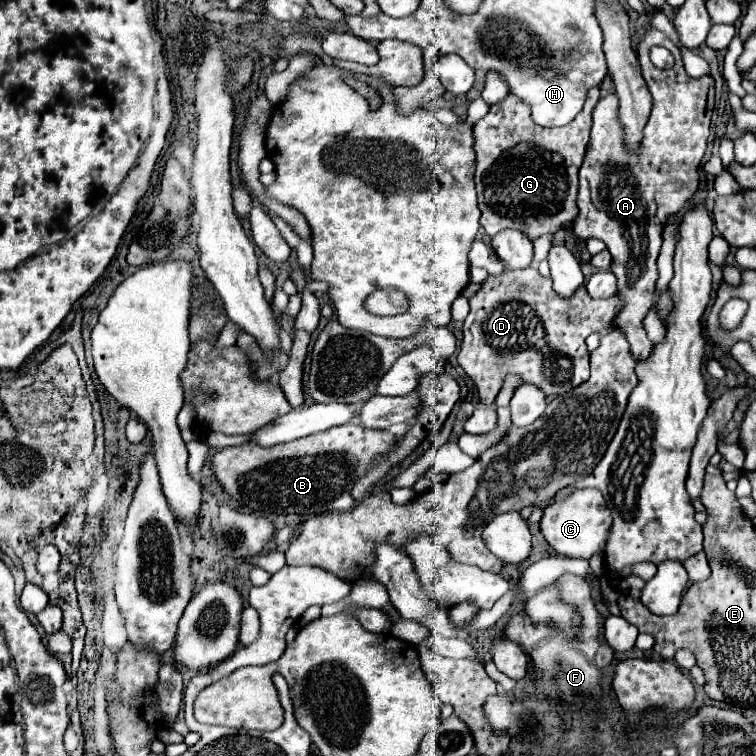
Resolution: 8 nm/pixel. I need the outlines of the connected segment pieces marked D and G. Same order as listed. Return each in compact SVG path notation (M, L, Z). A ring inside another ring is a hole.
M527 268L527 270L503 270L499 276L487 276L487 278L481 282L481 288L469 298L469 304L471 304L471 312L469 312L469 316L465 318L465 324L463 324L463 342L461 342L461 350L459 350L459 354L457 354L457 362L459 362L459 366L467 372L467 376L475 382L477 392L479 392L479 400L481 400L485 406L493 406L493 404L495 404L495 398L497 398L497 394L499 394L499 390L501 390L501 386L503 386L503 382L505 382L505 378L507 378L509 374L517 374L517 376L521 378L519 386L521 386L521 384L533 384L533 386L537 386L537 388L545 394L547 400L551 400L551 398L555 398L555 396L559 396L559 394L571 392L573 388L577 388L579 384L583 384L583 382L589 378L589 350L587 350L585 338L587 338L589 334L593 334L593 332L601 332L601 330L613 328L613 320L615 320L617 310L619 310L615 298L593 300L593 298L585 292L585 286L581 286L581 288L575 292L575 296L571 296L571 298L561 298L561 296L557 296L557 294L553 292L553 288L551 288L551 278L541 276L535 268Z
M598 86L591 88L585 100L581 114L563 128L537 128L529 116L529 108L521 104L515 96L507 96L501 104L491 106L489 114L473 126L473 150L475 150L475 184L479 196L479 210L481 210L481 226L489 236L505 228L515 228L527 234L531 240L547 234L557 232L561 224L573 222L577 212L577 174L585 156L585 148L589 142L589 128L591 128L591 110L599 100Z

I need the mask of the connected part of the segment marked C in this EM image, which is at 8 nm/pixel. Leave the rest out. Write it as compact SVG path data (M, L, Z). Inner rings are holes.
M577 490L567 500L545 508L541 518L541 534L559 556L589 560L595 554L603 554L611 524L611 510L607 508L603 494L599 490Z

